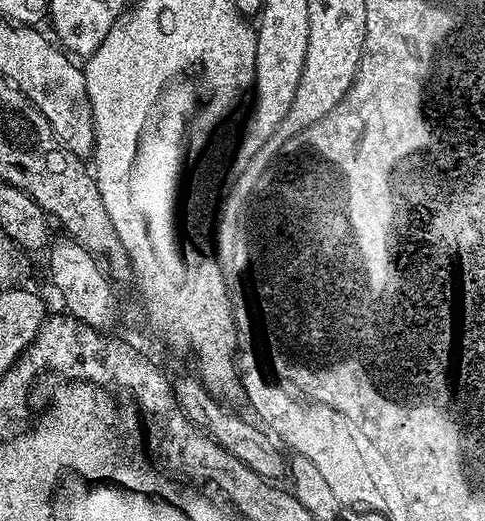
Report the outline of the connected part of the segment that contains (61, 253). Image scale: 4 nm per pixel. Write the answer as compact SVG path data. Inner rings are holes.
M63 237L51 244L48 255L48 271L52 274L51 286L63 289L76 300L67 314L78 321L90 325L105 333L116 323L116 299L112 296L113 284L110 282L103 266L91 255L77 239ZM56 243L56 244L55 244ZM52 251L52 252L51 252ZM112 286L112 287L111 287Z

